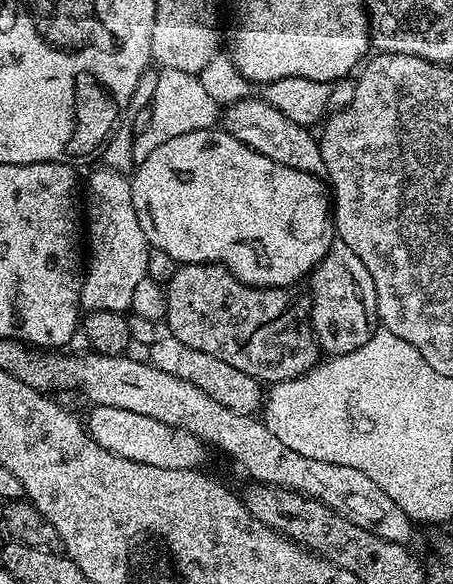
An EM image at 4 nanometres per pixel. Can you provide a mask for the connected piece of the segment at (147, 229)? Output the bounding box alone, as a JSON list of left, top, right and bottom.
[131,129,334,287]

